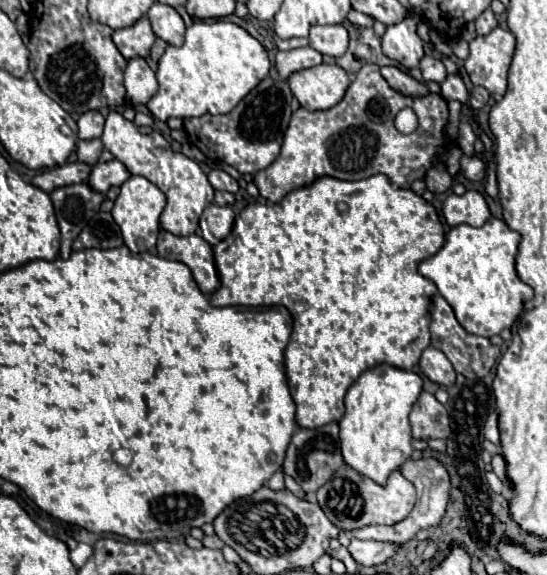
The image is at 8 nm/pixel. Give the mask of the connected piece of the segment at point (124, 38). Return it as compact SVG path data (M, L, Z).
M140 18L138 22L134 22L132 26L128 28L120 28L120 30L114 30L114 36L112 36L116 48L120 50L120 54L130 60L134 56L142 56L146 58L150 54L150 48L156 40L154 32L152 32L152 26L148 22L148 18Z

